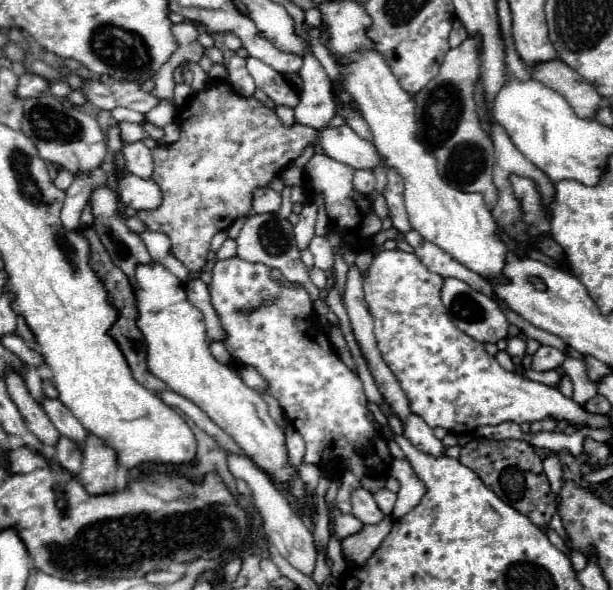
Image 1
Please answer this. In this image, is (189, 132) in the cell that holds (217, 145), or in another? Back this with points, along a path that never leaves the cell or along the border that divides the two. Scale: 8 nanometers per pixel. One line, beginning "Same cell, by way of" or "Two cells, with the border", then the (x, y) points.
Same cell, by way of (210, 128)

